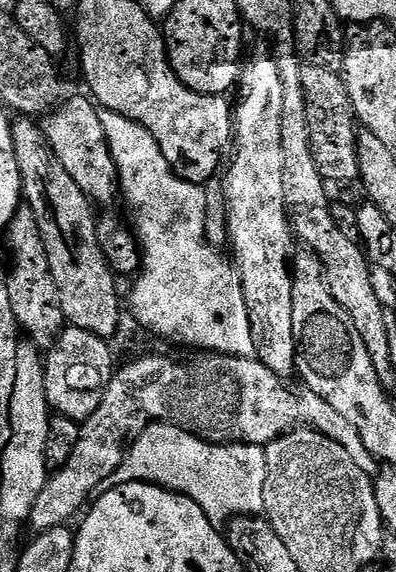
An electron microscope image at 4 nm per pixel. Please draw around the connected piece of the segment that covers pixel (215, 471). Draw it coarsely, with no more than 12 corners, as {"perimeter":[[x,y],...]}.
{"perimeter":[[167,424],[134,446],[143,481],[185,494],[213,523],[264,509],[262,446]]}

